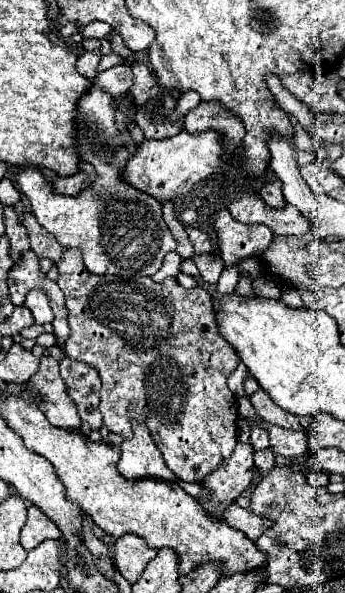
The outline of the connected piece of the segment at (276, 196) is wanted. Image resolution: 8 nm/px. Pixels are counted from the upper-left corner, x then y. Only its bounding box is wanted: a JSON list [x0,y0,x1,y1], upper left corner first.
[259,179,287,209]

